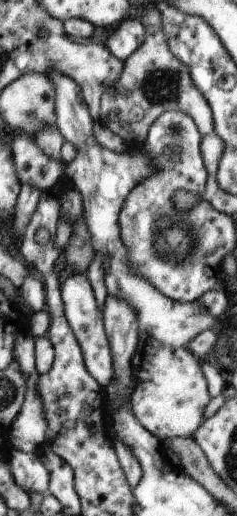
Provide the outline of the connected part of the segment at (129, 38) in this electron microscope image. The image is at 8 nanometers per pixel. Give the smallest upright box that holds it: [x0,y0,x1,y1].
[104,19,145,61]

